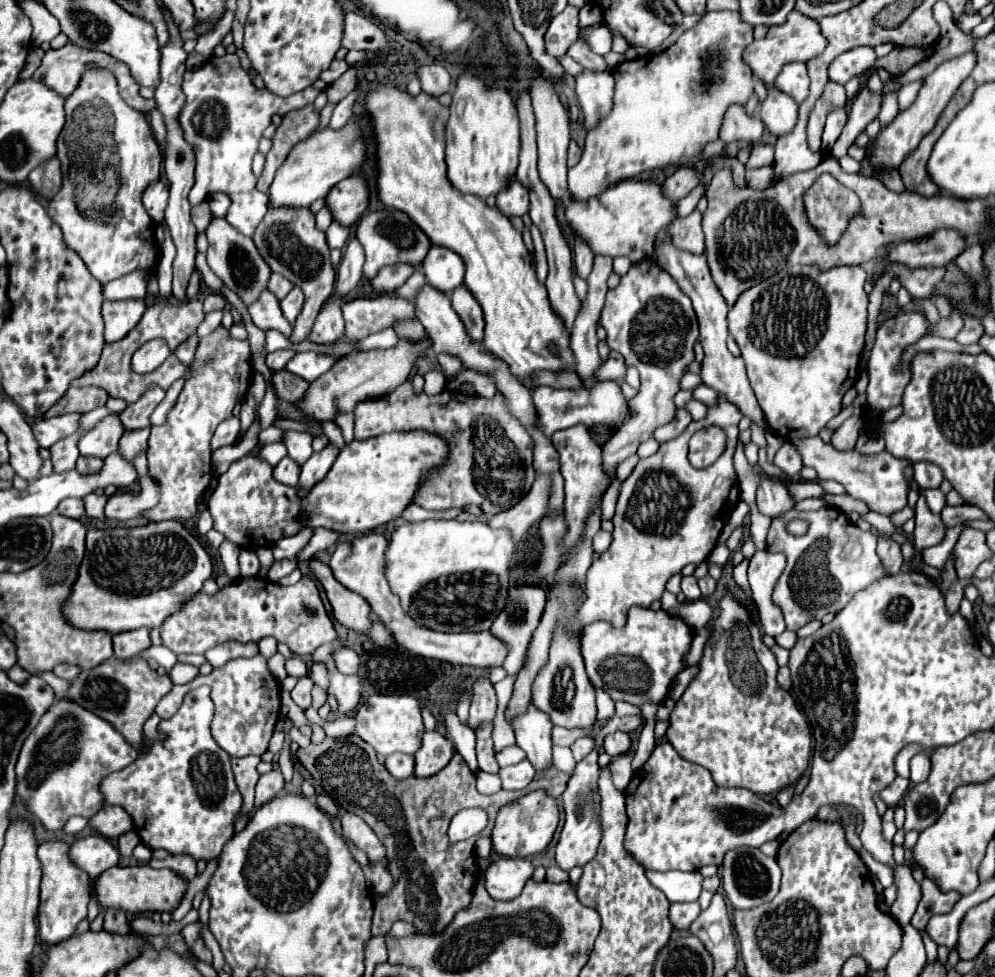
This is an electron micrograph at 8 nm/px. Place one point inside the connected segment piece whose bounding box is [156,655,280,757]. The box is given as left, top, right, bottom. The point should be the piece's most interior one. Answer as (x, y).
(246, 695)

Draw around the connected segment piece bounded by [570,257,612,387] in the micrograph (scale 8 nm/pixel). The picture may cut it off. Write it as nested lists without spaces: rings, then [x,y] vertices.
[[[594,257],[594,265],[592,265],[592,273],[588,275],[586,283],[588,283],[588,293],[586,297],[582,299],[580,303],[580,311],[576,315],[576,321],[574,321],[574,327],[570,331],[570,347],[574,351],[574,357],[576,357],[576,373],[584,379],[584,387],[592,387],[594,381],[592,381],[592,375],[594,371],[600,367],[600,355],[598,355],[598,337],[596,337],[596,325],[598,325],[598,319],[600,319],[600,311],[604,307],[604,297],[606,297],[606,291],[608,291],[608,275],[612,273],[612,257]]]

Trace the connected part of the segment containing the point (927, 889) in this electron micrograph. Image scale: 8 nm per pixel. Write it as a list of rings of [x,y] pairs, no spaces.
[[[924,879],[922,881],[922,899],[920,899],[918,909],[916,909],[914,917],[912,917],[912,925],[916,929],[924,929],[932,915],[940,915],[940,913],[952,911],[954,903],[960,897],[962,897],[962,893],[944,893],[944,891],[936,889],[934,881]]]

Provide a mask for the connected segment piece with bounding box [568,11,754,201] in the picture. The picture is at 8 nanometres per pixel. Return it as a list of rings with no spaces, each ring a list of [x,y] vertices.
[[[710,11],[696,27],[686,29],[666,51],[624,61],[614,67],[616,87],[612,113],[602,119],[596,129],[588,131],[582,159],[568,169],[568,193],[578,201],[588,201],[588,197],[598,197],[598,193],[604,193],[604,189],[618,181],[632,179],[652,169],[680,167],[682,157],[684,163],[702,157],[702,147],[718,139],[718,129],[728,105],[744,105],[754,93],[752,71],[742,61],[744,47],[754,41],[752,33],[754,27],[742,23],[736,11]]]

